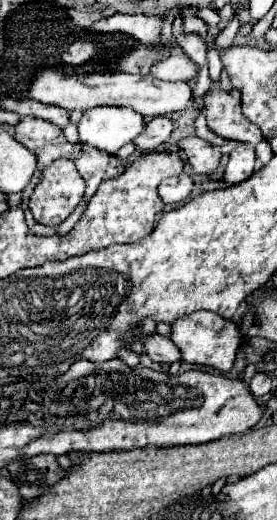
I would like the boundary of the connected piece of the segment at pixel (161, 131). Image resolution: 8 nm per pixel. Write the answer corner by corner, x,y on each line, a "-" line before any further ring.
161,115
161,117
155,117
155,119
147,119
143,135
139,135
139,139
135,139
133,143
139,149
151,151
151,149
159,147
161,143
165,143
165,139
171,135
171,131
173,131
173,123
171,123
169,117

